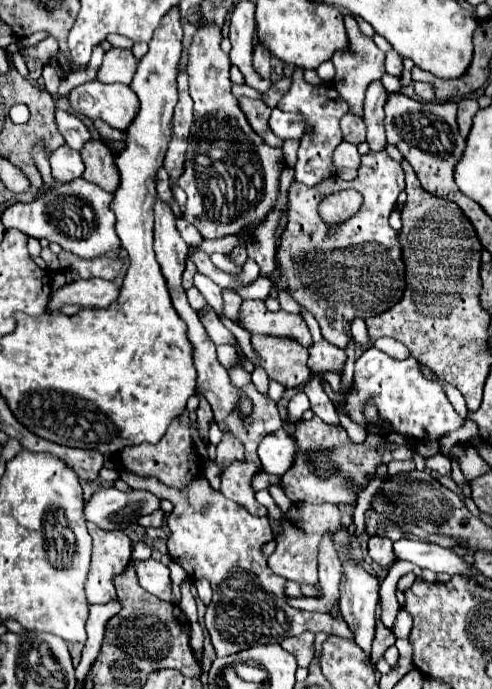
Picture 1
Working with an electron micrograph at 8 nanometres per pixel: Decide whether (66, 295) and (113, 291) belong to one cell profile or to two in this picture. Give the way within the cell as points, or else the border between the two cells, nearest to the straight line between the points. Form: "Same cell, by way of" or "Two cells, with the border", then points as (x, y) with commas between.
Same cell, by way of (69, 292)

